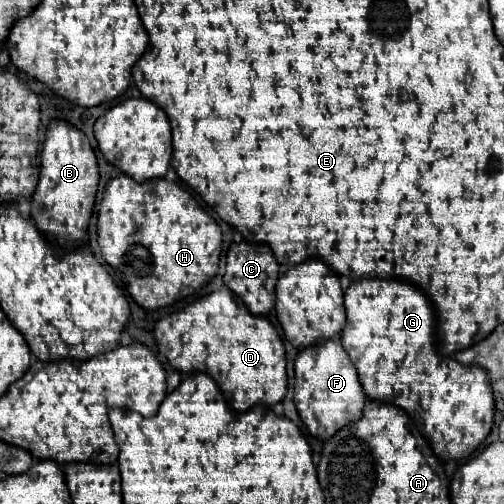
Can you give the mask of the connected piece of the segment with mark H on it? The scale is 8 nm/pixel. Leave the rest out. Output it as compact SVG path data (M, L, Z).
M119 174L105 188L97 228L103 260L123 274L127 292L145 310L171 306L217 276L221 230L179 184L163 178L139 184Z

